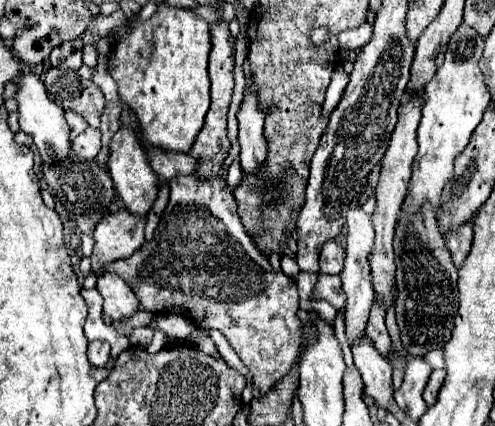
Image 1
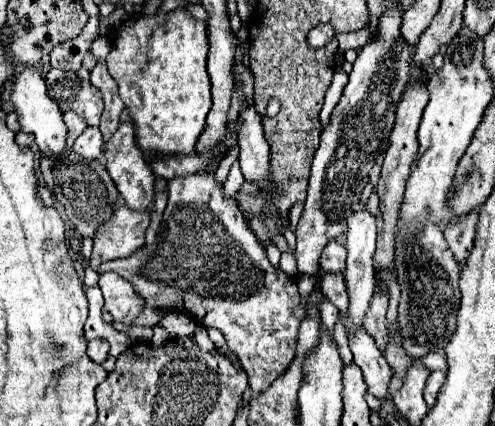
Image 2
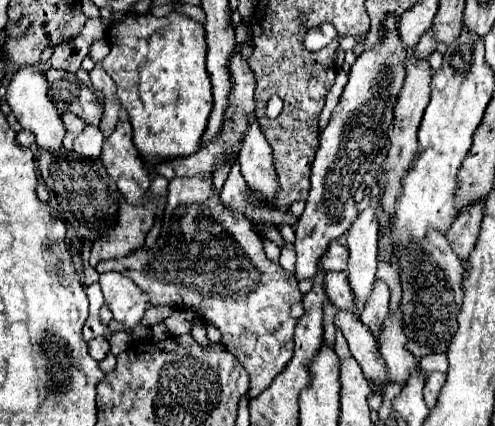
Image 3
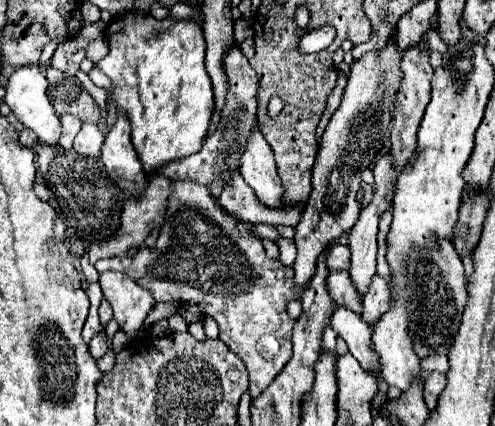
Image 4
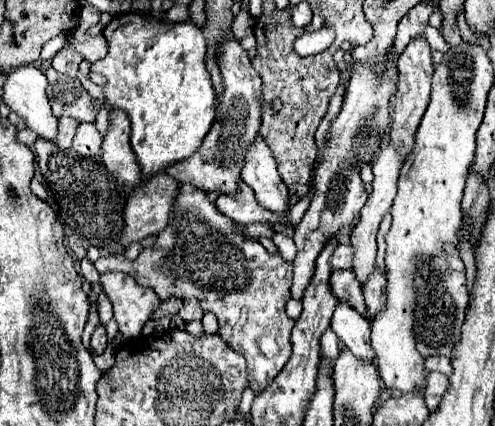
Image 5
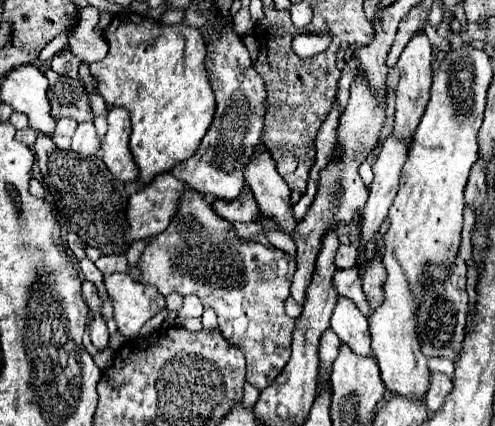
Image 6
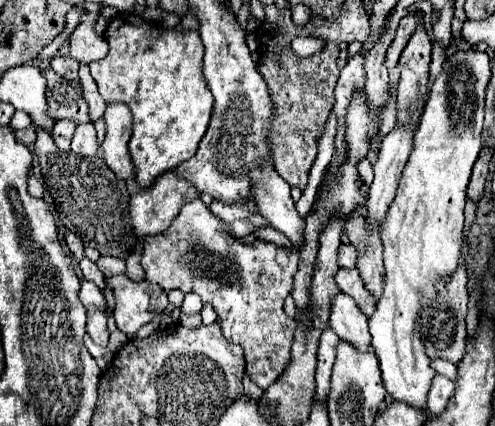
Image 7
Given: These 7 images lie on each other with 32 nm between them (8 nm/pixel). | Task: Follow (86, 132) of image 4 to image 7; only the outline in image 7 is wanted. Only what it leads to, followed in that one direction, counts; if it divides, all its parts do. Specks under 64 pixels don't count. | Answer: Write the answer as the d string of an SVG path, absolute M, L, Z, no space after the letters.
M80 124L76 128L74 140L72 140L72 150L80 156L94 156L98 152L98 142L96 142L96 130L94 124Z

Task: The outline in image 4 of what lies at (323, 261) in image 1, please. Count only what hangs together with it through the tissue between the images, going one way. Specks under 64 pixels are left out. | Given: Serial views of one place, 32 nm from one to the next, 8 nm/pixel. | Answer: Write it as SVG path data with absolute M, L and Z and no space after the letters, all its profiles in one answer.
M332 244L330 254L328 254L328 268L330 270L348 270L348 260L350 260L350 248L342 244Z

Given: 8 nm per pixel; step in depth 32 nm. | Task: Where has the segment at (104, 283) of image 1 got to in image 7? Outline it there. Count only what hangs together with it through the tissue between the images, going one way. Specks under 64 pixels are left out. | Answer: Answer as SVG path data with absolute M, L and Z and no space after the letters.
M124 274L106 280L116 296L114 318L118 330L132 338L144 324L152 322L156 314L160 316L168 306L168 296L158 284L132 282Z

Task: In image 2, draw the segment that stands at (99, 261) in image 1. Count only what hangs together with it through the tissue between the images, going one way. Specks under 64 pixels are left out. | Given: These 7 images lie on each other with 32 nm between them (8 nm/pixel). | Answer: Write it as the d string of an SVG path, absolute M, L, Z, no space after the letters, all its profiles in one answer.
M120 202L118 210L110 220L106 220L96 236L90 266L96 270L102 262L126 258L134 250L144 246L144 232L150 226L150 208L132 210Z

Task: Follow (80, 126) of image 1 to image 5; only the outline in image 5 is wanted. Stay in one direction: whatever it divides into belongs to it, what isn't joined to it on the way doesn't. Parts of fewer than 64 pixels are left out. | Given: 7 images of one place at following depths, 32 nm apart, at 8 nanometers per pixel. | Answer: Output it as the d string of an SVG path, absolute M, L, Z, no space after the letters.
M70 116L60 118L60 122L58 122L58 136L56 136L56 140L54 140L56 146L68 150L70 144L72 144L72 138L74 138L76 128L78 128L78 122L76 122L74 118L70 118Z

